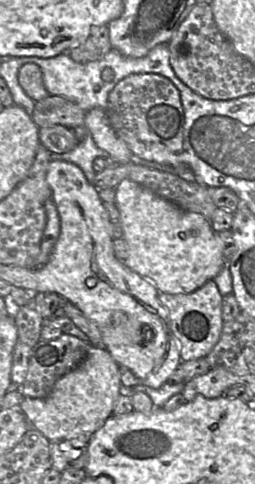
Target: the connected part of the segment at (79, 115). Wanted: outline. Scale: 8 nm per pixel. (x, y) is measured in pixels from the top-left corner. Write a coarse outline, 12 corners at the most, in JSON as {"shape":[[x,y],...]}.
{"shape":[[64,97],[35,103],[39,127],[84,126],[86,111]]}

